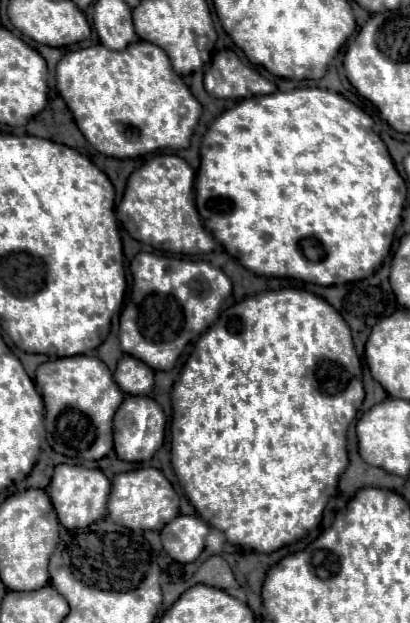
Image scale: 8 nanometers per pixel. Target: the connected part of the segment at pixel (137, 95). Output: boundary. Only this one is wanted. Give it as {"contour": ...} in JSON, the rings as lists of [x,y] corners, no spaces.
{"contour":[[[148,41],[132,43],[124,51],[110,51],[104,45],[70,51],[58,61],[56,83],[88,143],[100,153],[118,159],[142,157],[156,149],[186,149],[202,113],[200,103],[190,93],[182,77],[174,73],[168,55]]]}

